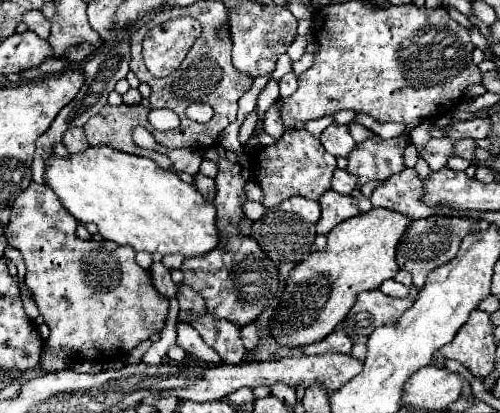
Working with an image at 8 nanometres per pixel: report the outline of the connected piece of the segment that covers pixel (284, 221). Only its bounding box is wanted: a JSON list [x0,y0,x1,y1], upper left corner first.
[252,197,320,263]

